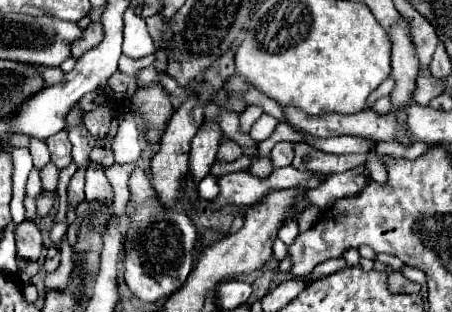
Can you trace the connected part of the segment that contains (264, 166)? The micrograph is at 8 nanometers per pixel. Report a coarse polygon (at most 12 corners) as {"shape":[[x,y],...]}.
{"shape":[[269,156],[257,158],[249,166],[255,176],[267,176],[271,172]]}

